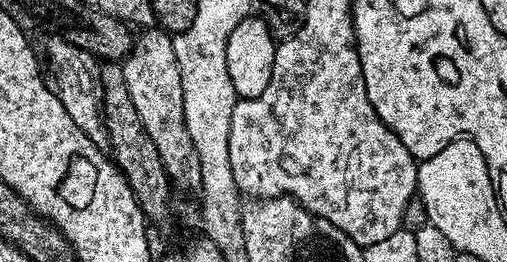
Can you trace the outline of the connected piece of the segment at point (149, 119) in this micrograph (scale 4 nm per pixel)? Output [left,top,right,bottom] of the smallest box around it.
[122,29,202,188]

